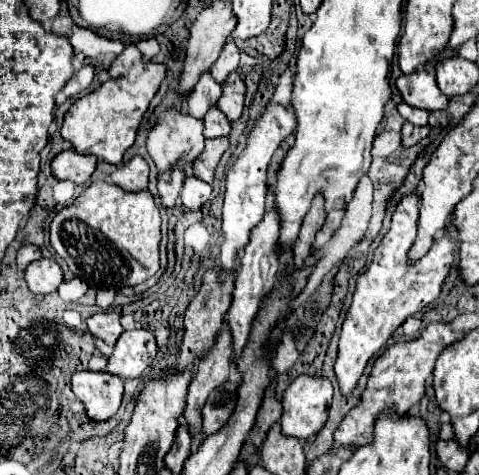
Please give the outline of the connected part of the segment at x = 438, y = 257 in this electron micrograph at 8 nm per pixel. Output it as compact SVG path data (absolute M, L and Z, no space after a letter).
M415 193L405 195L397 205L397 211L393 213L393 223L389 233L381 239L379 247L375 249L371 267L357 279L357 289L341 327L337 359L333 365L337 385L341 387L343 395L351 395L359 377L363 375L367 361L387 343L393 331L399 325L403 325L407 317L419 313L423 307L427 307L439 297L443 281L449 275L455 241L447 235L437 243L433 243L433 247L423 259L419 259L413 265L407 263L407 251L413 245L417 233L417 219L419 219L419 197Z

